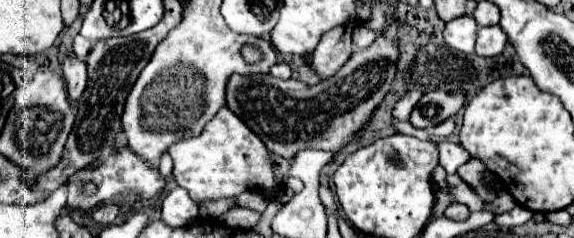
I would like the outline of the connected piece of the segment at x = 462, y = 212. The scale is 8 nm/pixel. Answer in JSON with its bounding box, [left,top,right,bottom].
[444,203,470,221]

